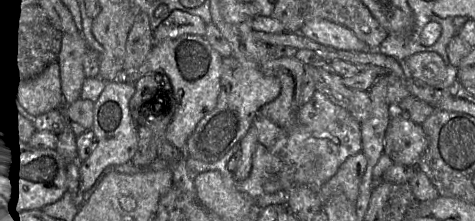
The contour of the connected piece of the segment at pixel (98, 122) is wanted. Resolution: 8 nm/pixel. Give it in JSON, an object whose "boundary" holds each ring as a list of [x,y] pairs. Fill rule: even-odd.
{"boundary":[[[119,79],[107,82],[94,103],[93,123],[90,129],[94,135],[94,148],[89,157],[79,163],[79,181],[82,192],[90,189],[106,168],[131,162],[136,153],[139,142],[138,128],[130,112],[130,100],[134,93],[135,84]]]}

